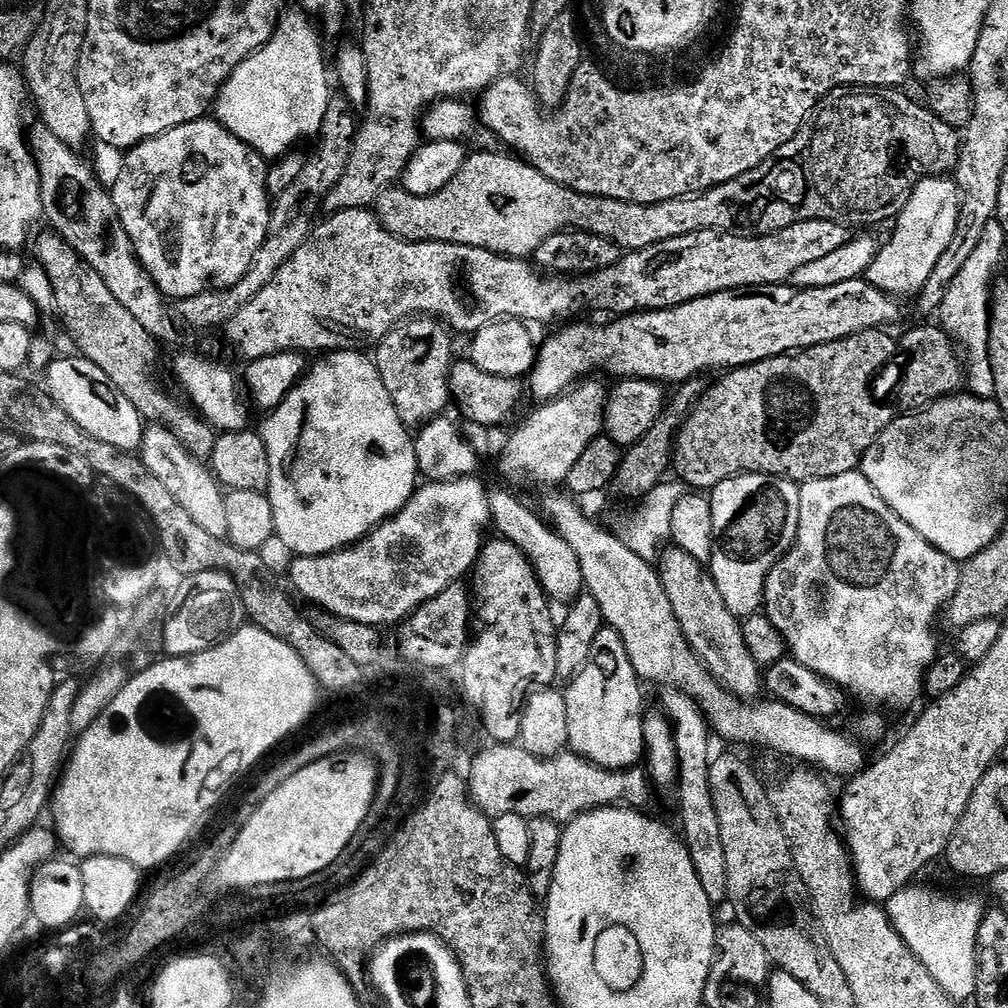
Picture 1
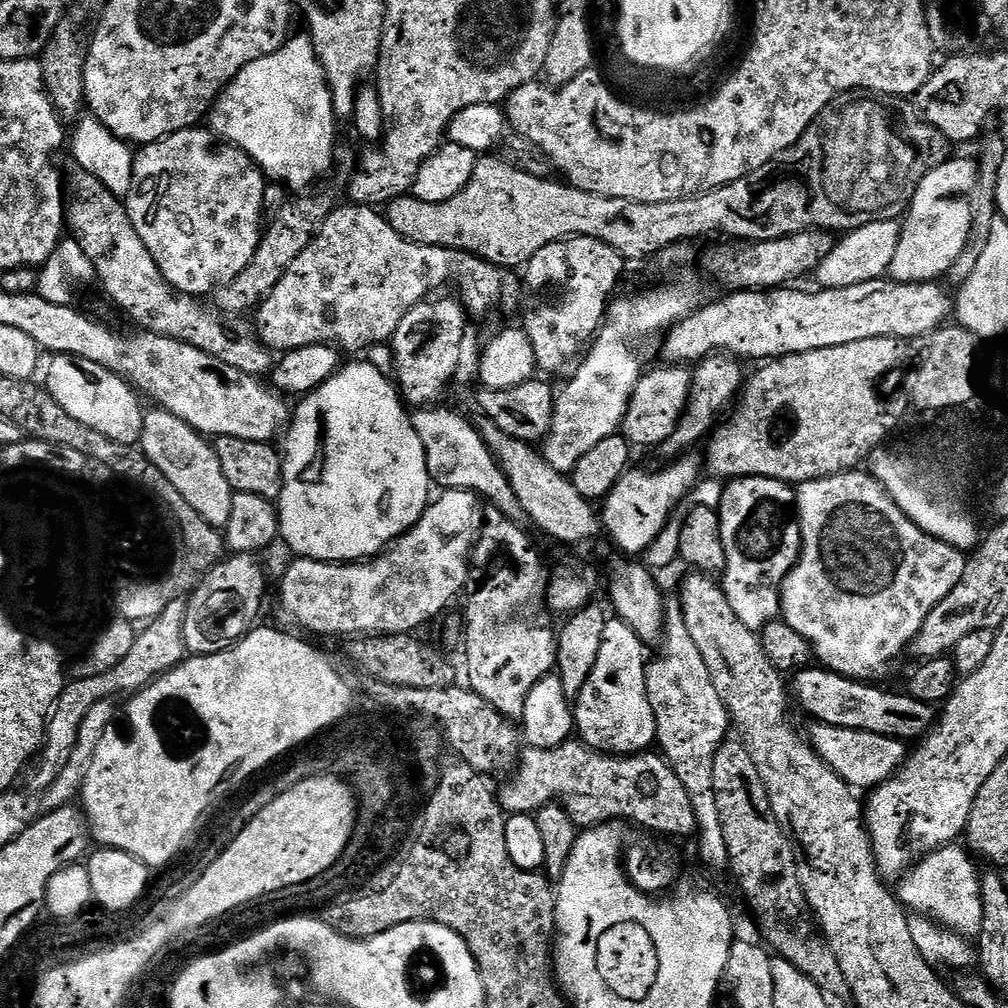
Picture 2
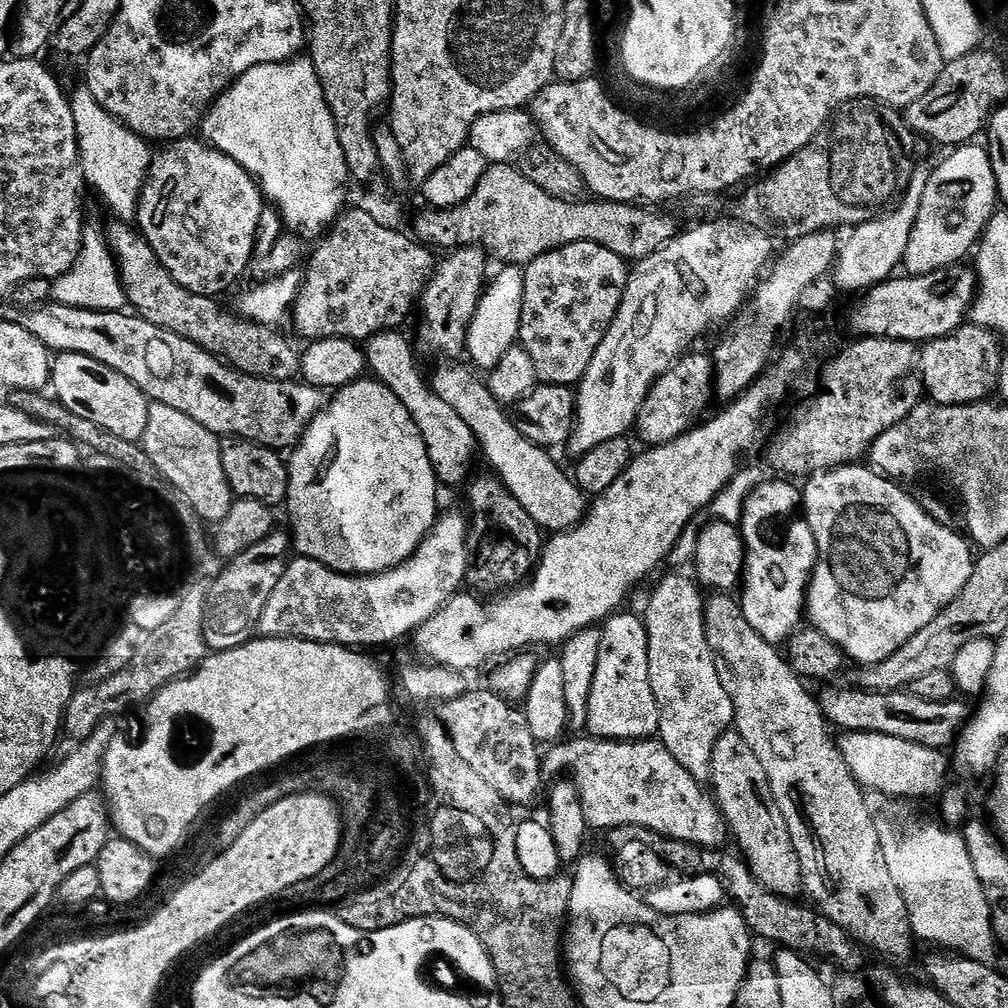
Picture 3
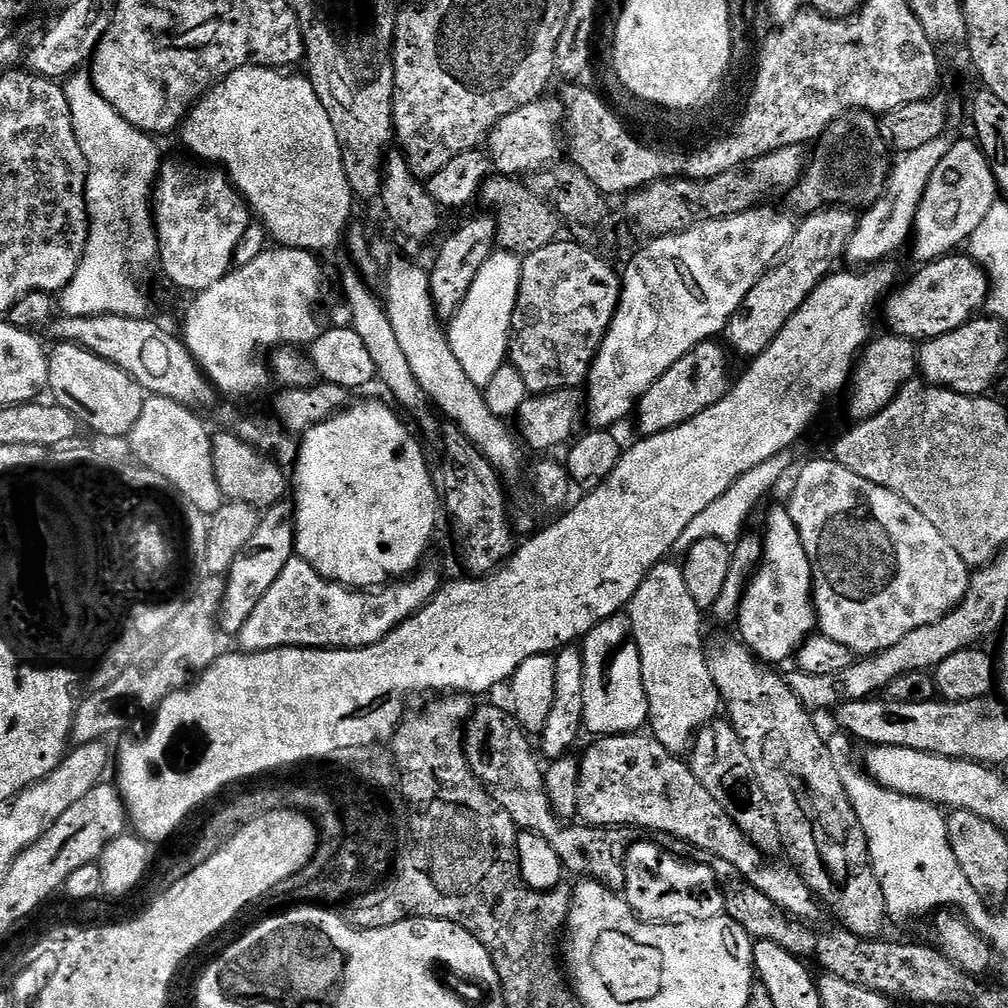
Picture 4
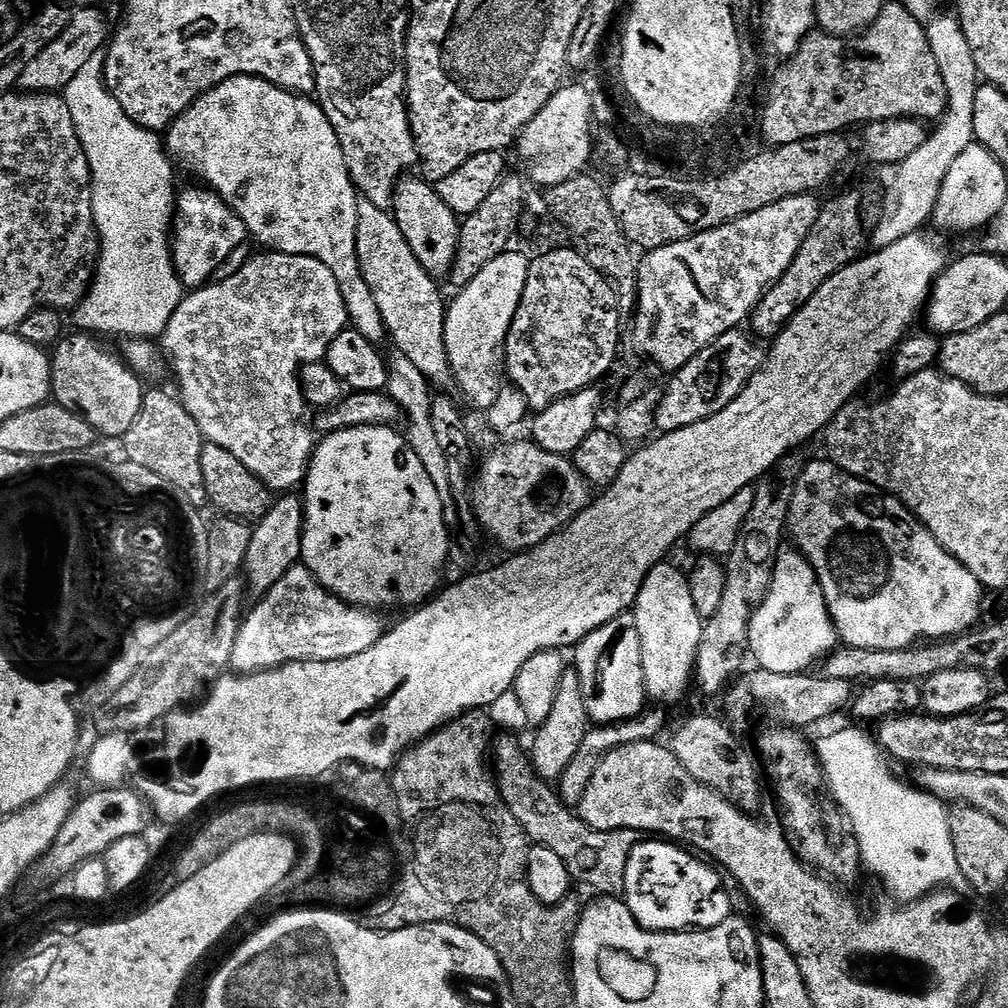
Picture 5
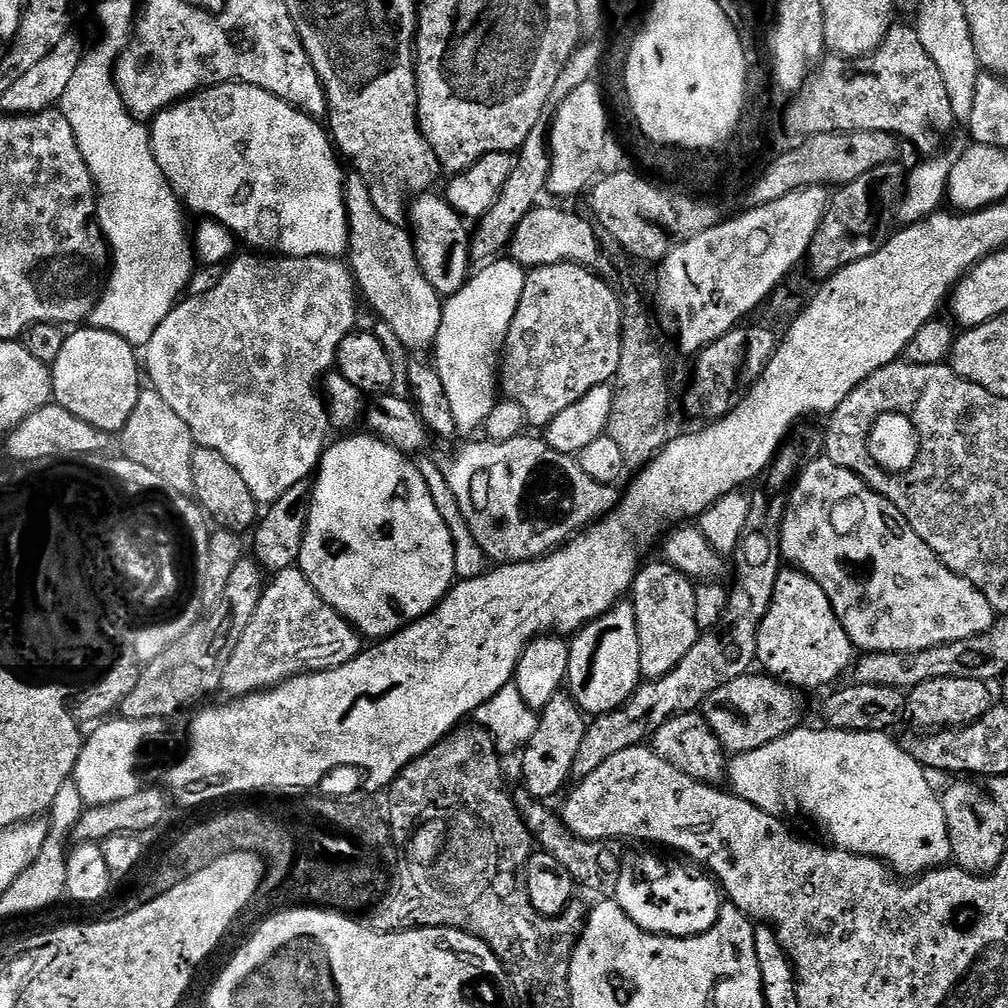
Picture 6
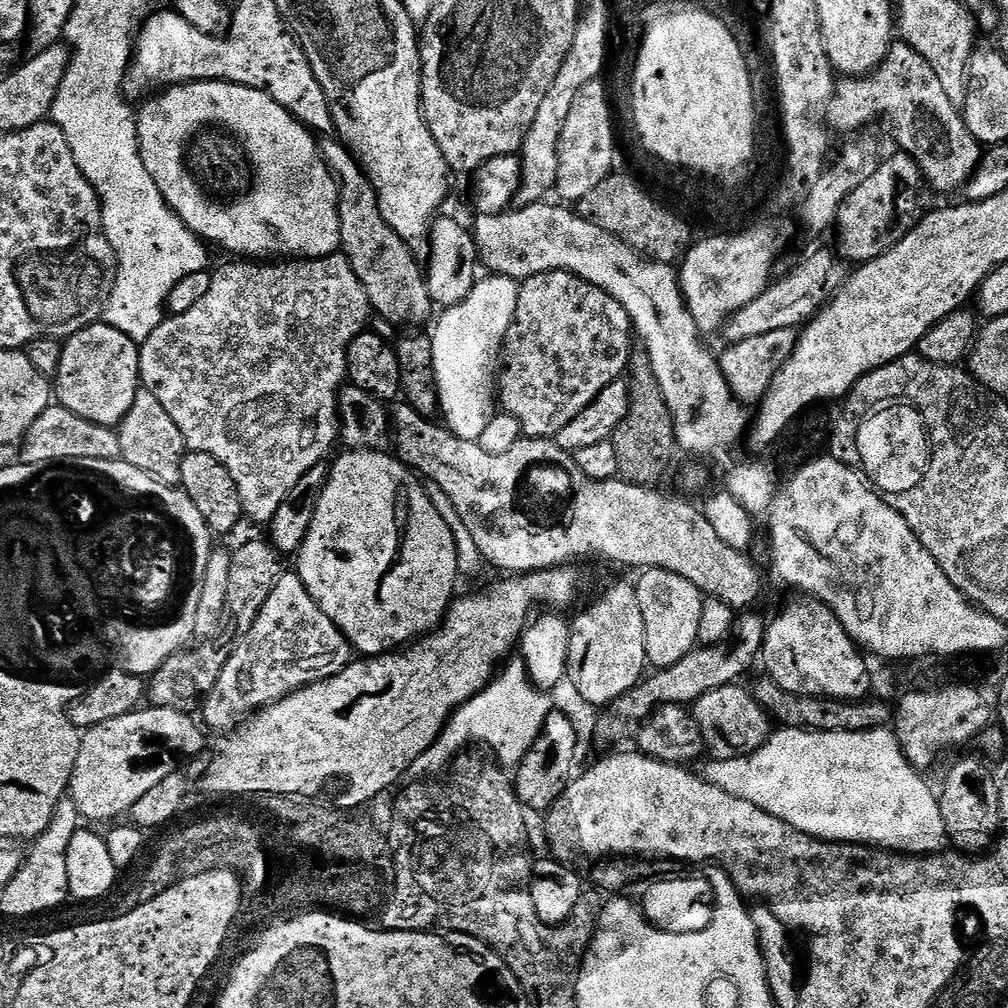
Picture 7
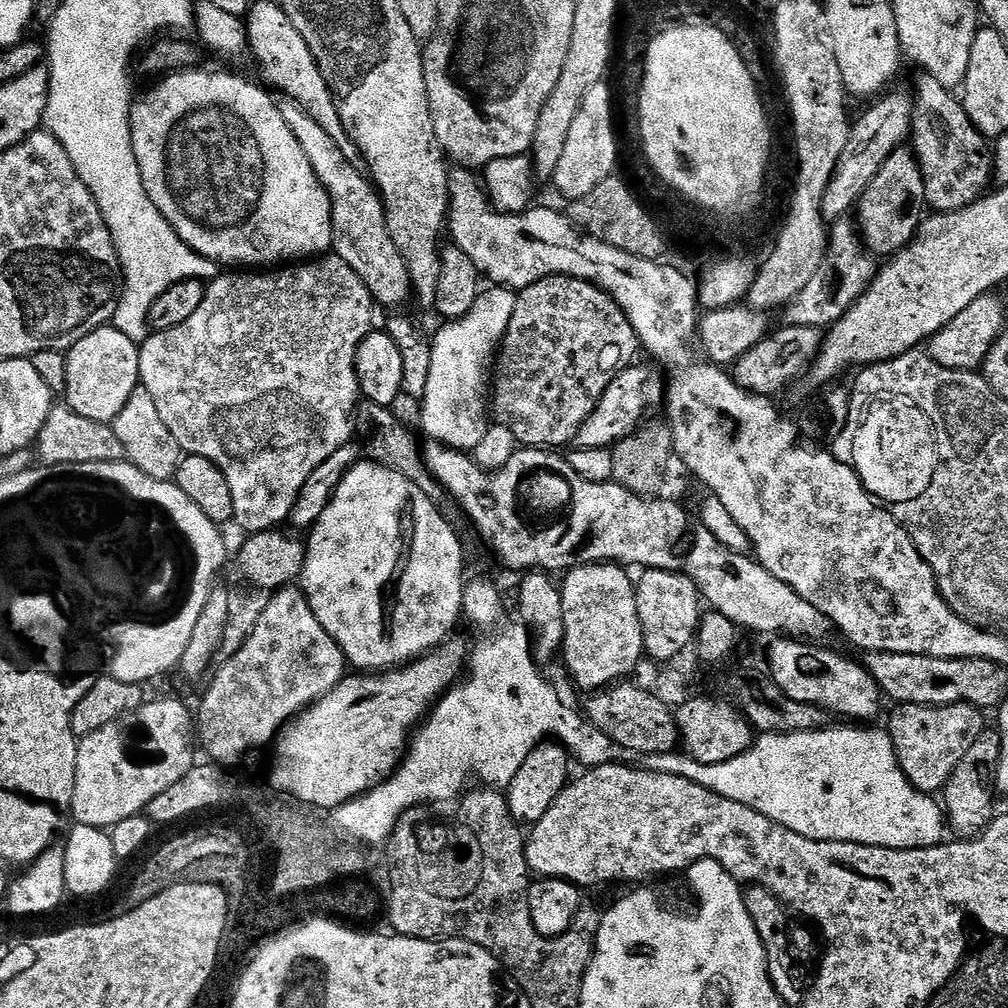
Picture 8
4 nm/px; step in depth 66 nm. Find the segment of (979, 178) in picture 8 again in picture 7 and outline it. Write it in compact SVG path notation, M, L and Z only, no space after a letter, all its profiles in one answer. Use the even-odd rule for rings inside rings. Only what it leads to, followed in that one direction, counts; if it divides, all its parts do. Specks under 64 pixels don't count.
M896 42L888 49L886 58L879 67L867 74L850 76L841 81L826 105L826 116L828 112L826 124L829 129L837 128L840 132L852 134L872 126L868 124L874 123L875 120L884 119L892 127L892 136L896 139L895 147L914 158L914 162L920 167L923 179L927 184L929 182L934 191L956 192L959 188L961 191L962 185L980 164L982 145L974 138L974 134L970 134L961 109L950 102L950 98L946 96L941 83L938 82L938 76L922 54L905 42Z

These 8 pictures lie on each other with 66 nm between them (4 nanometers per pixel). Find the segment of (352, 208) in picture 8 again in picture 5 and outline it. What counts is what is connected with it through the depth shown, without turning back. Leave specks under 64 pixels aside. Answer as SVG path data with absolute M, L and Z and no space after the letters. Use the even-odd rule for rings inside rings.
M363 198L358 202L358 230L356 231L356 254L360 270L366 280L366 286L374 294L374 302L378 302L378 310L382 314L387 335L398 350L402 350L414 365L433 385L453 383L452 367L444 345L444 318L446 300L440 297L440 284L419 264L418 258L410 248L402 231L396 225L393 213L387 208L374 206L374 202Z

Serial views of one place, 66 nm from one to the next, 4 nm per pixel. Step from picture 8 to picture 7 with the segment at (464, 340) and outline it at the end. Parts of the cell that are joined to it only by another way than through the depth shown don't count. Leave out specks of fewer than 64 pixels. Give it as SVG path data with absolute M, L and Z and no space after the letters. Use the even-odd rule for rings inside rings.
M495 274L477 279L464 301L440 312L436 329L430 332L433 344L433 377L443 427L463 440L479 441L494 415L494 369L500 349L518 306L520 284Z

